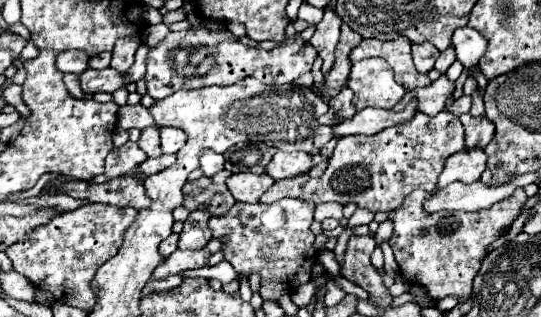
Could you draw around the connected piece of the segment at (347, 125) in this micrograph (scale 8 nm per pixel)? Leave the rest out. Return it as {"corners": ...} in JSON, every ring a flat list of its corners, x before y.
{"corners":[[406,106,404,112,392,112,392,110,378,110,378,108,364,108,356,112,352,118,342,120,340,124,332,126,332,136,342,138,350,134,364,134,372,136,382,132,388,126,402,124,404,120,410,120,416,114,414,106]]}

